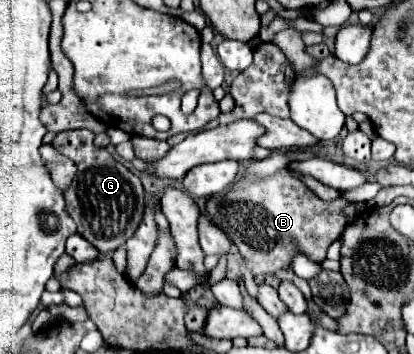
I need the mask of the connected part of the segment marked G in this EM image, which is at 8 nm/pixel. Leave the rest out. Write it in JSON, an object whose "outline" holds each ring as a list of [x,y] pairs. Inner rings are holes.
{"outline":[[[68,130],[58,132],[52,146],[66,158],[70,158],[78,172],[72,186],[64,190],[66,212],[78,224],[78,234],[84,236],[100,254],[124,246],[124,242],[136,232],[144,216],[144,186],[136,174],[124,164],[114,160],[106,148],[94,146],[94,132]]]}

